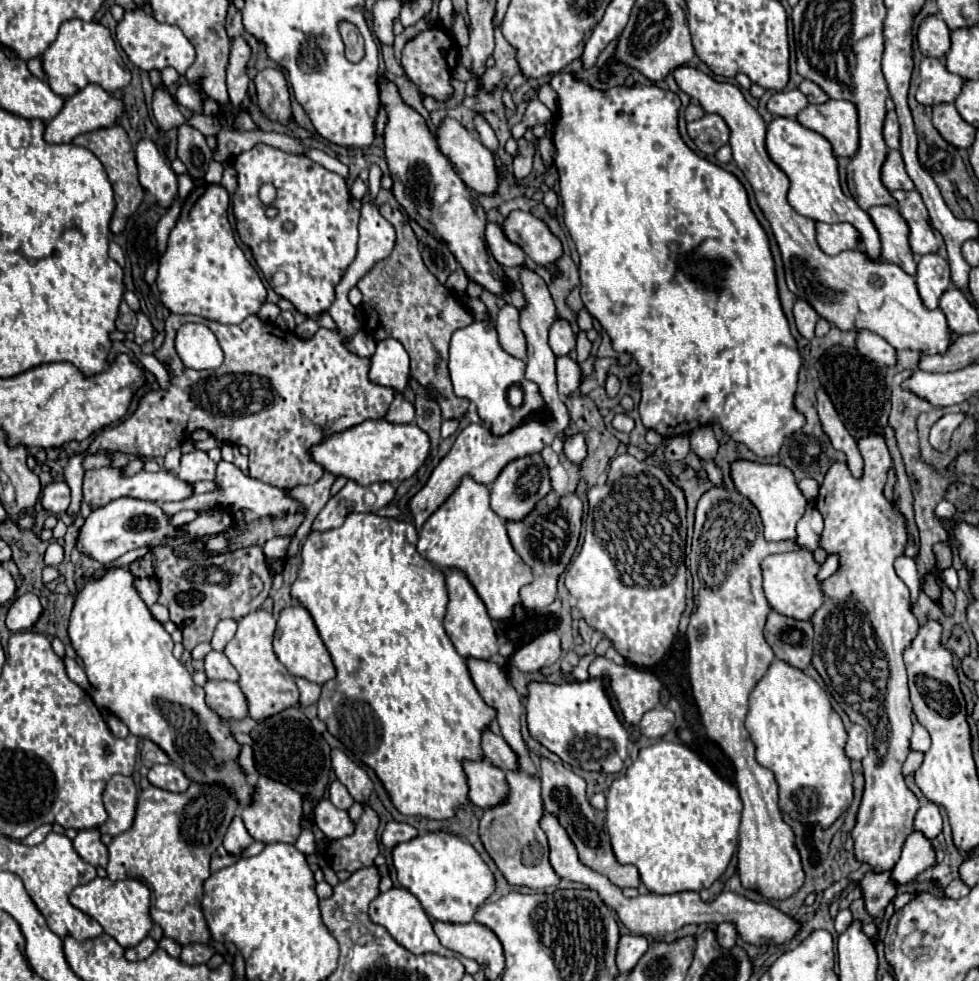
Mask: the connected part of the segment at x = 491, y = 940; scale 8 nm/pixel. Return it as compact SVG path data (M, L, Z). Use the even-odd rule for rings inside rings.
M434 922L434 932L440 938L442 946L454 948L454 952L464 954L464 944L466 944L466 956L474 958L474 944L482 944L488 950L498 950L500 940L494 936L492 930L488 930L482 924L470 922L470 924L446 924L446 922Z

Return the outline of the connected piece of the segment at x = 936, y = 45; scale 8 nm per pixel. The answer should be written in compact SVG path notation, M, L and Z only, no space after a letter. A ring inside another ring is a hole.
M928 16L918 28L918 46L924 56L944 58L950 48L950 30L938 16Z

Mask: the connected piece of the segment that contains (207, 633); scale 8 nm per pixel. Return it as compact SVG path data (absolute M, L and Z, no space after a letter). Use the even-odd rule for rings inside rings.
M218 506L206 508L206 510L200 510L200 516L196 520L182 526L184 534L168 536L162 540L162 544L152 548L152 552L156 556L154 576L160 584L160 604L170 610L170 620L180 630L186 628L194 620L200 622L200 628L188 628L188 632L182 632L182 636L184 636L182 644L186 650L192 650L200 642L210 642L218 620L242 618L248 612L258 610L260 604L268 598L272 578L266 568L264 552L258 546L238 548L232 552L222 552L222 554L208 556L208 558L200 558L200 560L178 558L174 554L174 546L190 542L198 534L212 534L216 524L220 526L220 530L230 530L232 522L234 522L232 512L218 508ZM176 592L184 592L184 604L180 604L180 596L176 596Z

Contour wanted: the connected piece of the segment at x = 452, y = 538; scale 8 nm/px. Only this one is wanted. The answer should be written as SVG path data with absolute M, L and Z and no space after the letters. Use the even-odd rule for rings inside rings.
M464 476L450 498L424 522L418 552L436 566L460 568L494 620L510 618L520 588L532 582L530 568L520 560L508 540L504 520L490 508L490 488L472 480L472 476Z

